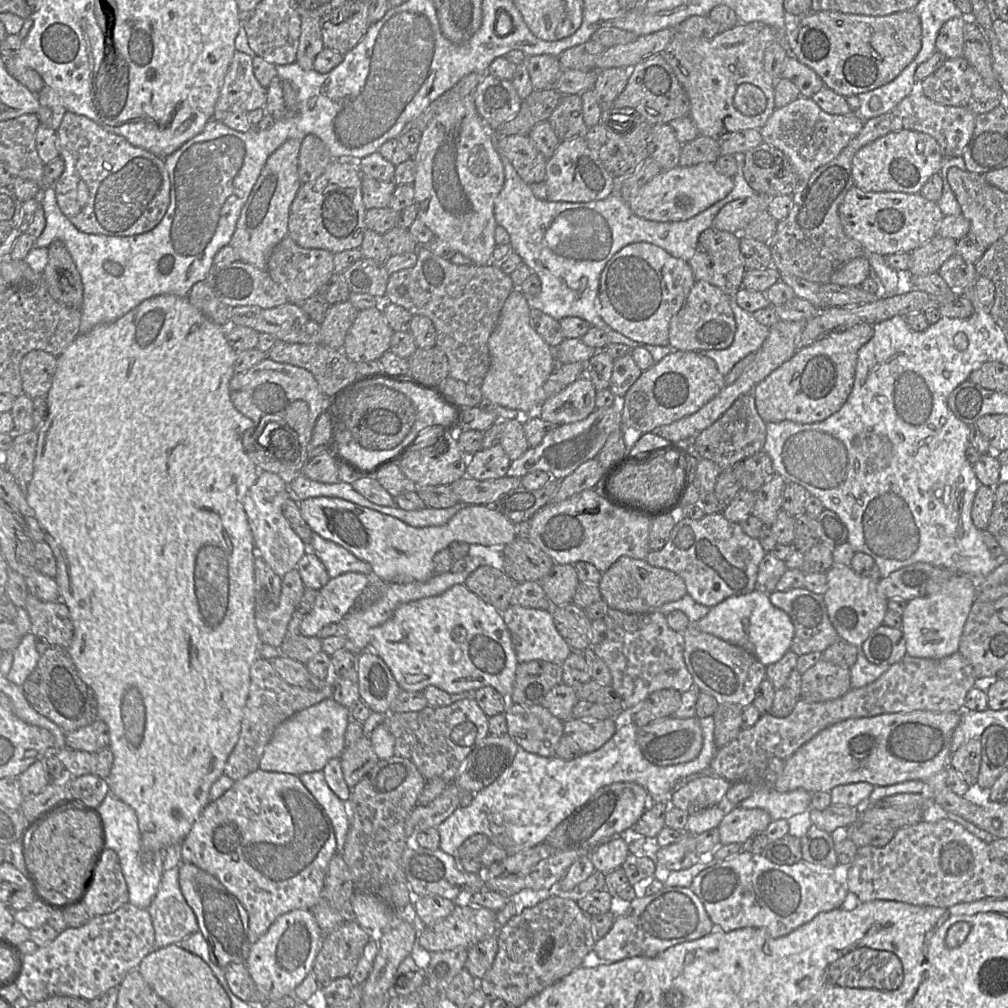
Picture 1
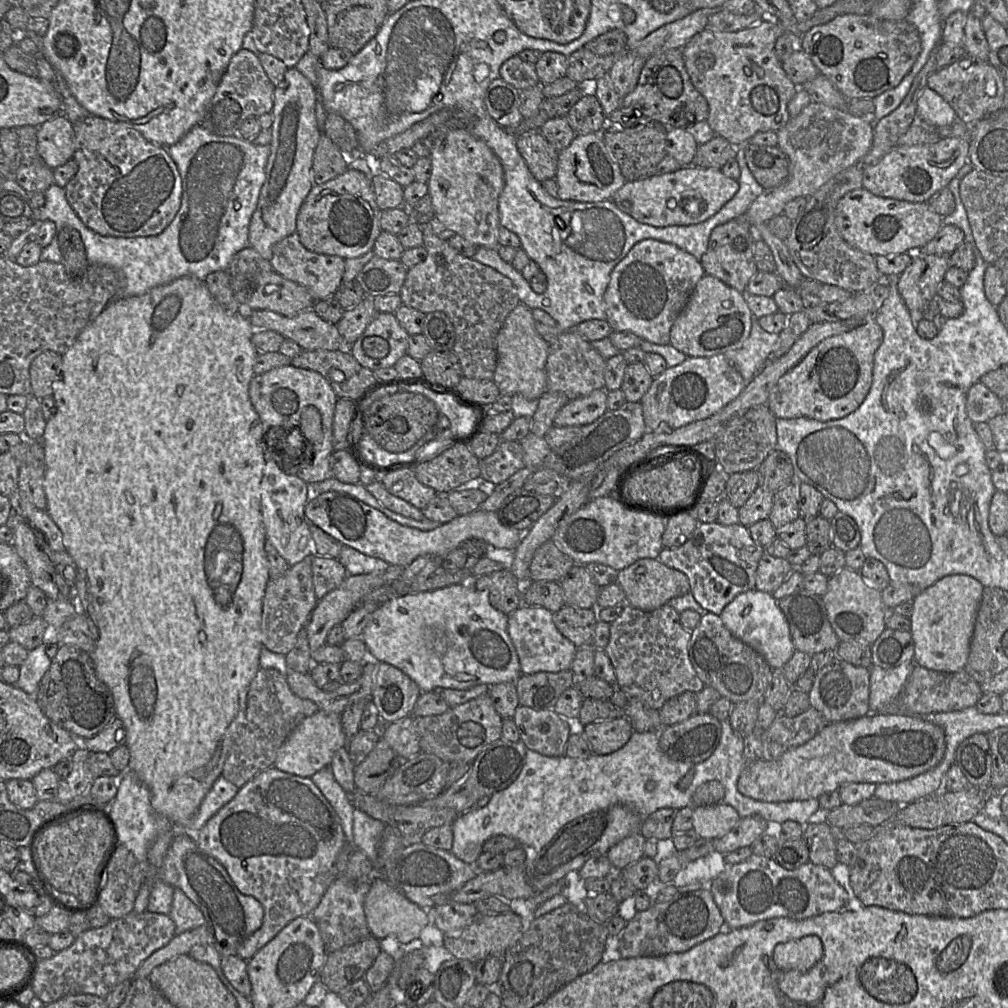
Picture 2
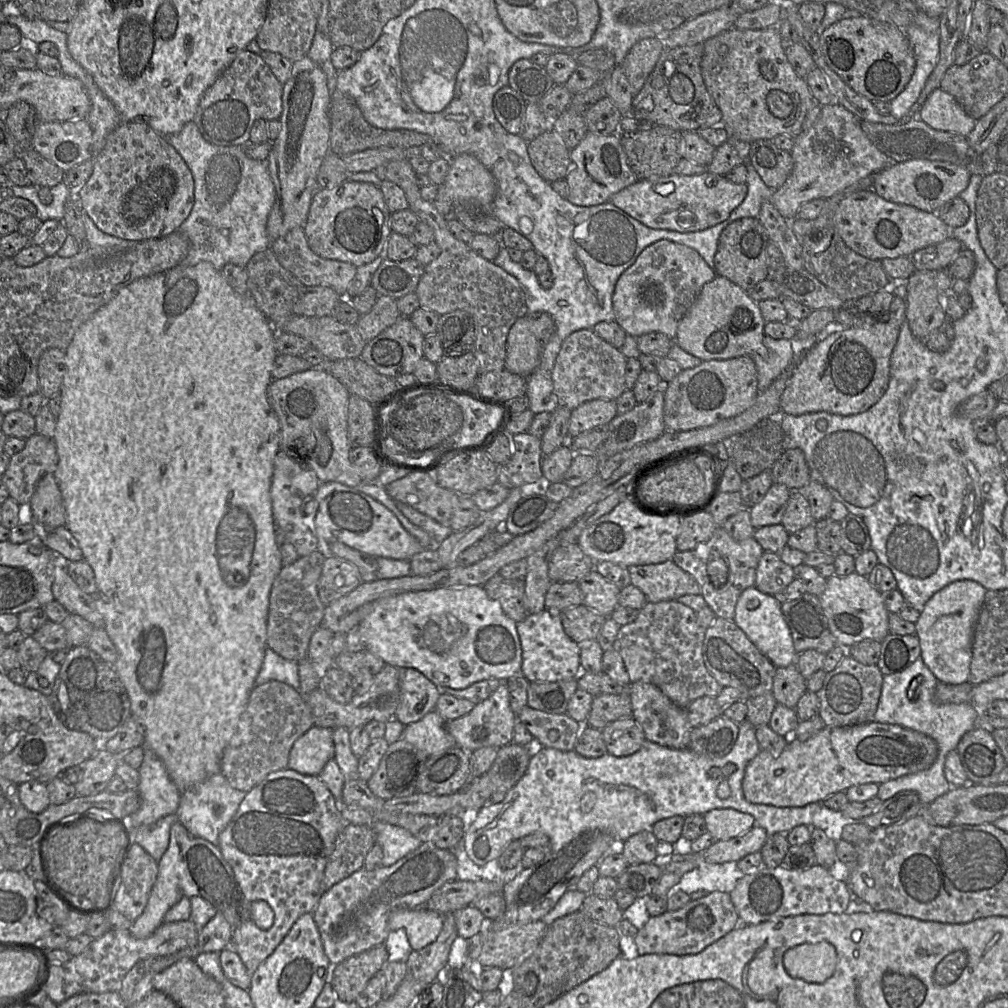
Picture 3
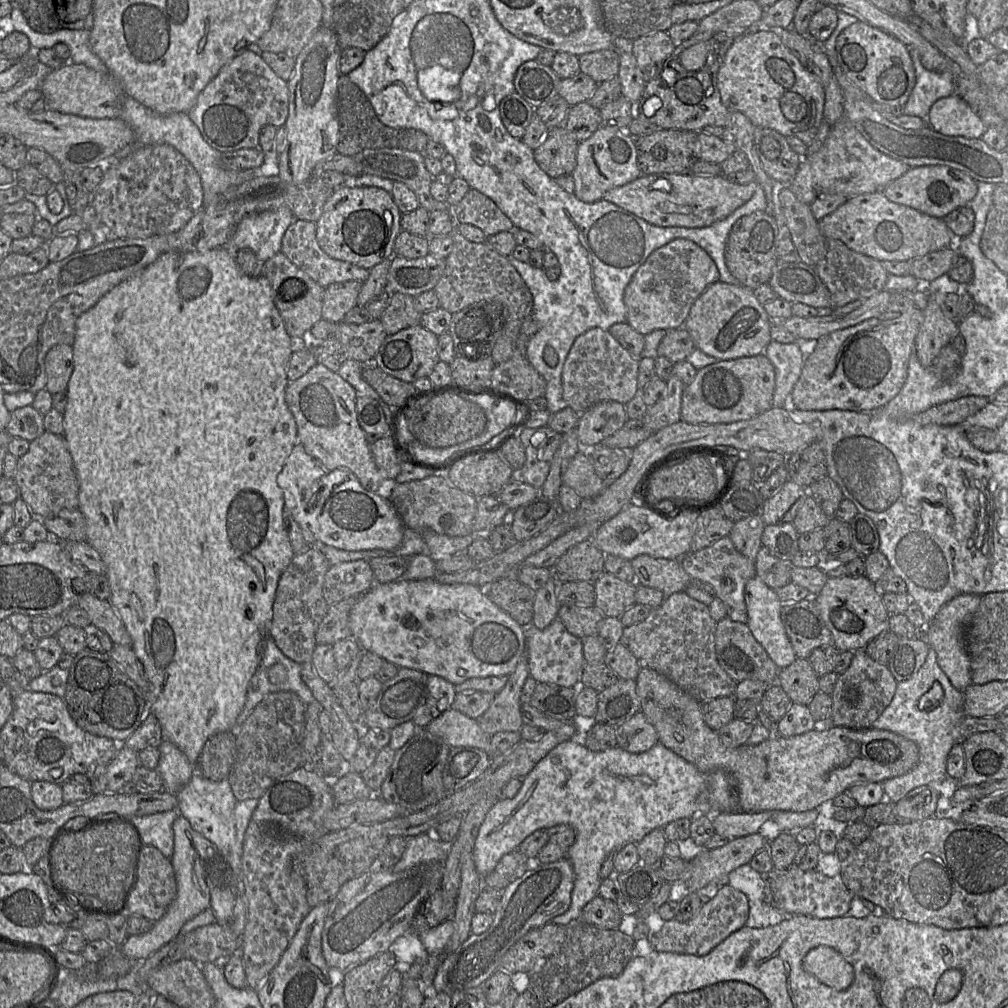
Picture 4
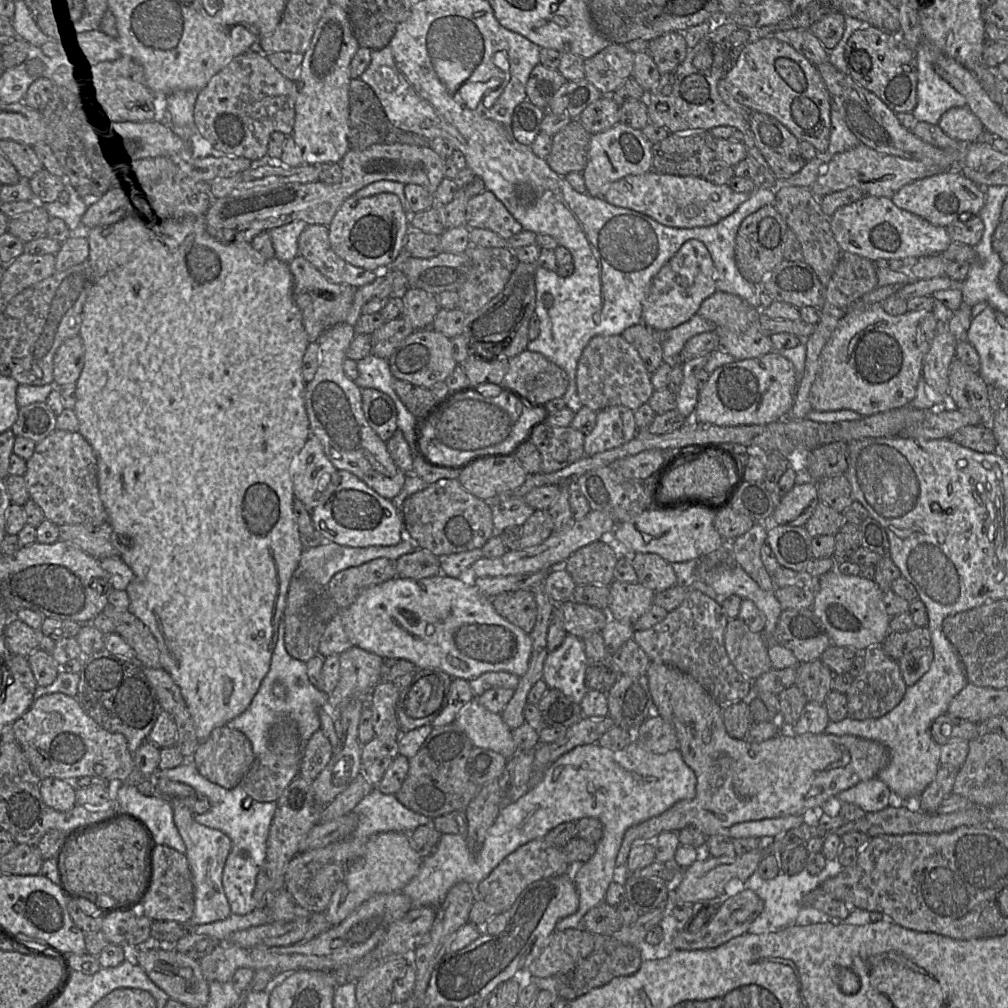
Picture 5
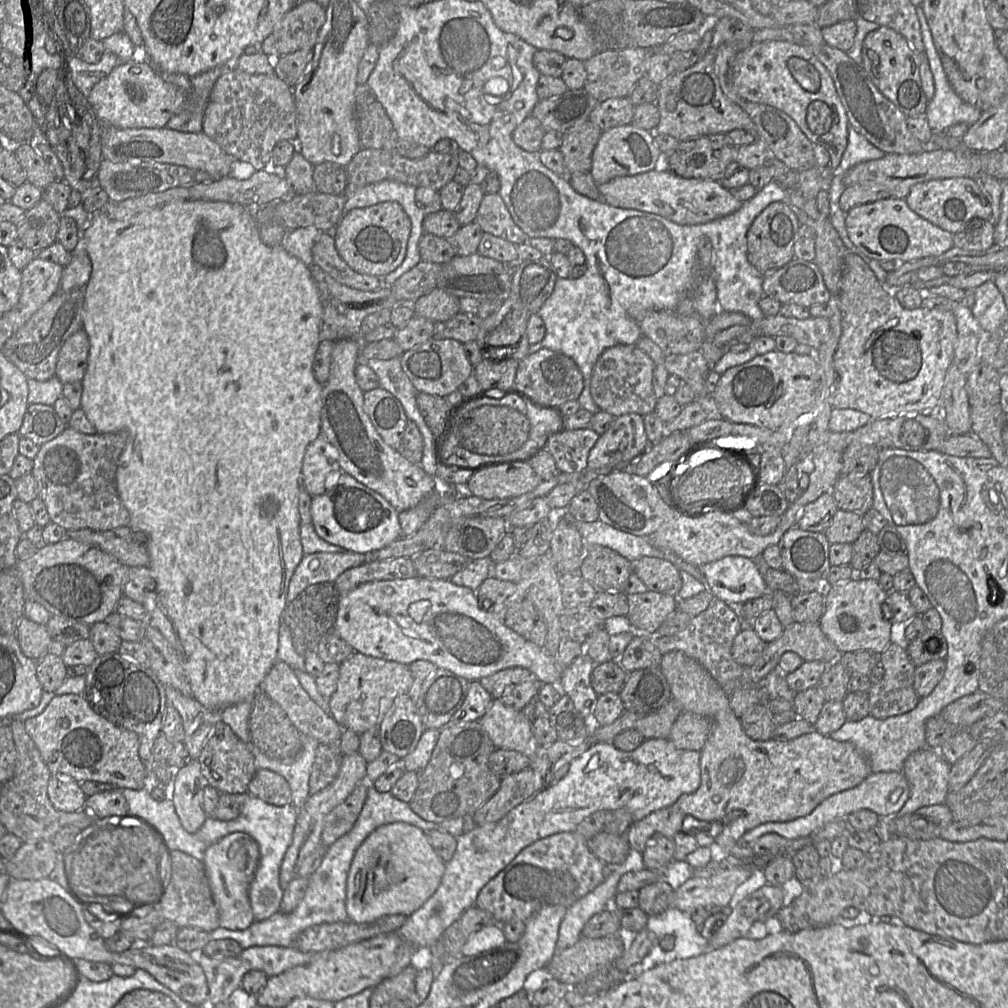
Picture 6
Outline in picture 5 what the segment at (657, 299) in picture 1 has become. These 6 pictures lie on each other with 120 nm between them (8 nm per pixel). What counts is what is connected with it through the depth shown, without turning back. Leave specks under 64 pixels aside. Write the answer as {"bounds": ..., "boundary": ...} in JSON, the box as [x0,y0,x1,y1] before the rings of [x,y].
{"bounds":[642,240,716,331],"boundary":[[[687,240],[654,277],[643,303],[642,323],[652,330],[667,331],[694,315],[701,303],[716,291],[716,269],[703,242]]]}

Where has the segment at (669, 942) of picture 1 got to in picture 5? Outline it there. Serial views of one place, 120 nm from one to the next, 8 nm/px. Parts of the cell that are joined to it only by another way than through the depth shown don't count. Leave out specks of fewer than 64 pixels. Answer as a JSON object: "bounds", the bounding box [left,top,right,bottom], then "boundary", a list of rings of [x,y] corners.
{"bounds":[673,889,764,950],"boundary":[[[750,889],[725,898],[714,916],[697,932],[679,931],[673,937],[675,950],[700,950],[716,948],[746,932],[751,923],[762,913],[764,901]]]}

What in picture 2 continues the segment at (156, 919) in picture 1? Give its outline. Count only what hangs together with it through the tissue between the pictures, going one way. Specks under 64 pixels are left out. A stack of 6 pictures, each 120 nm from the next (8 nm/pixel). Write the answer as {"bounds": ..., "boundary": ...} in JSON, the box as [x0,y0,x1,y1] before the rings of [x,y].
{"bounds":[169,888,206,934],"boundary":[[[173,888],[173,900],[169,917],[175,924],[175,934],[198,928],[206,923],[200,909],[179,888]]]}

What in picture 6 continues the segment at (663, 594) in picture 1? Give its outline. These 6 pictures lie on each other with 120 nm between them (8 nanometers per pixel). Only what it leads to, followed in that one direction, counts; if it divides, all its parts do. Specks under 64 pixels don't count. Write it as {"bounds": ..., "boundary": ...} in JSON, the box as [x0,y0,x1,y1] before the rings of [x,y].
{"bounds":[634,557,682,597],"boundary":[[[641,557],[634,562],[634,572],[650,591],[677,597],[682,586],[680,570],[664,558]]]}

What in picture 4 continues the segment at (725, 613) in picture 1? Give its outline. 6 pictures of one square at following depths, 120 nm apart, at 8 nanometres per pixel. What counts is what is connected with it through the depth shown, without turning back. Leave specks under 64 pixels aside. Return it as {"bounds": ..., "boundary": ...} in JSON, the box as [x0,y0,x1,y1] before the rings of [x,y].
{"bounds":[744,576,797,669],"boundary":[[[755,576],[745,585],[744,599],[748,615],[747,626],[755,639],[761,644],[770,659],[779,669],[792,664],[797,656],[781,620],[782,603],[777,597],[775,590]]]}

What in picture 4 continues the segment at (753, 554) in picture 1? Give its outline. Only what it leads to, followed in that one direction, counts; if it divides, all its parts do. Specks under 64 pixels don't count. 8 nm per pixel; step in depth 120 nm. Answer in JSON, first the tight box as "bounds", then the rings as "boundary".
{"bounds":[681,536,756,624],"boundary":[[[725,536],[696,552],[688,552],[683,556],[681,566],[693,579],[709,583],[713,587],[714,596],[726,606],[727,617],[747,624],[748,615],[744,591],[746,583],[756,576],[755,562],[741,554],[729,536]]]}

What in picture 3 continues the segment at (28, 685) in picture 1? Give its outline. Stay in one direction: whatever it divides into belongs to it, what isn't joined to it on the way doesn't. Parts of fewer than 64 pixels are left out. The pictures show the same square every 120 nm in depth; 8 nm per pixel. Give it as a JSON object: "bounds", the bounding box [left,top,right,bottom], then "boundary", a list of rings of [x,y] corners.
{"bounds":[48,646,132,744],"boundary":[[[72,646],[48,696],[59,720],[69,729],[91,735],[99,744],[113,738],[132,718],[127,690],[113,666],[85,646]]]}

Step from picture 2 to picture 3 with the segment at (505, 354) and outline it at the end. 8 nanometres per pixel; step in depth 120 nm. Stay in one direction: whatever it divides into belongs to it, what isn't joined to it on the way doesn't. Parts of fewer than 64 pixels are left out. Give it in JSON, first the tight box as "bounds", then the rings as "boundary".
{"bounds":[505,314,542,376],"boundary":[[[530,314],[518,318],[508,332],[505,369],[523,376],[530,374],[540,363],[542,342],[531,330]]]}

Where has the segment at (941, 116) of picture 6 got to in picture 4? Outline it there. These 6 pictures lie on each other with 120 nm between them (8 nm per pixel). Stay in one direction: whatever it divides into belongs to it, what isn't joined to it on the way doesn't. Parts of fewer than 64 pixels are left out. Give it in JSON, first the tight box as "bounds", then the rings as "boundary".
{"bounds":[902,48,957,119],"boundary":[[[909,48],[915,68],[916,83],[902,106],[903,115],[917,116],[927,119],[929,110],[940,98],[957,95],[955,92],[955,76],[952,72],[935,72],[927,70],[921,63],[918,52]]]}

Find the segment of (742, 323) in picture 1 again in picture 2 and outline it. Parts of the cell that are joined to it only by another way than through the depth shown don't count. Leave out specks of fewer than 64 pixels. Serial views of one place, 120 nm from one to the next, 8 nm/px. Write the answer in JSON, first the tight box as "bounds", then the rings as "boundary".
{"bounds":[725,315,779,384],"boundary":[[[753,315],[752,327],[748,339],[742,347],[725,353],[748,384],[768,364],[769,355],[779,347],[779,334],[762,329],[758,318]]]}

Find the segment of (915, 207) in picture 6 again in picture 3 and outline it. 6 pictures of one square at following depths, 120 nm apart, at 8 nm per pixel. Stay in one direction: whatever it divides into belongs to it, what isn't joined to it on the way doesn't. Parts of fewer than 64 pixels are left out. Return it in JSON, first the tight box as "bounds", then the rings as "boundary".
{"bounds":[872,159,970,213],"boundary":[[[915,159],[891,163],[873,175],[872,189],[882,198],[936,213],[946,202],[959,196],[968,186],[970,173],[963,167],[943,161]]]}

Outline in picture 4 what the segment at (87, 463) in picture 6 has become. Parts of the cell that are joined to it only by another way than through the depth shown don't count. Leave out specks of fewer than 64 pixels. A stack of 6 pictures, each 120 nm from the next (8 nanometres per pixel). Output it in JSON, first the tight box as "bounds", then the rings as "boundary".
{"bounds":[14,431,79,519],"boundary":[[[45,431],[31,441],[28,451],[17,459],[14,479],[20,489],[20,498],[26,502],[35,518],[47,519],[63,509],[78,509],[79,482],[71,454],[61,435]]]}

